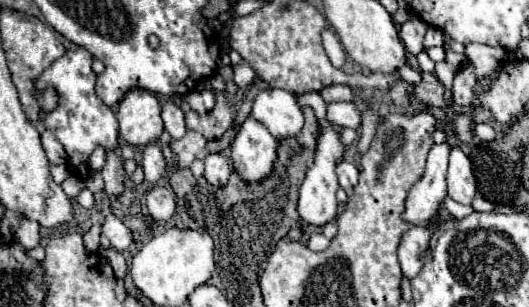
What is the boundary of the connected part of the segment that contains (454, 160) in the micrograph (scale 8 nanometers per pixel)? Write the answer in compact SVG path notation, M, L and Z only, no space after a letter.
M453 146L449 154L449 172L447 172L447 186L449 186L449 198L461 204L471 204L477 184L475 176L471 170L471 160L469 156L459 148Z

